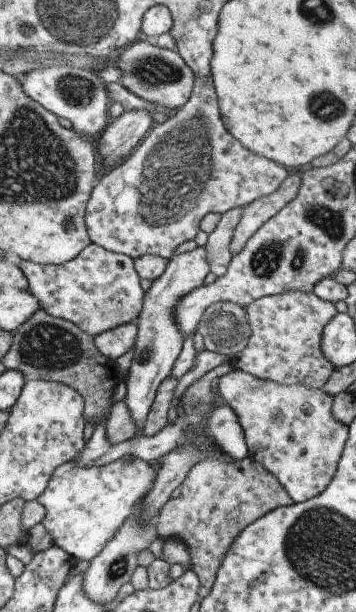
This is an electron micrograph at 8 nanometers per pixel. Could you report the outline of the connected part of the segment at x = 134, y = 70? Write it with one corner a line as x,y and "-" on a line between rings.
133,41
116,59
116,67
120,69
118,82
136,97
141,97
158,106
162,112
182,107
192,91
194,76
192,70
182,61
176,50
167,50
155,46
152,41

